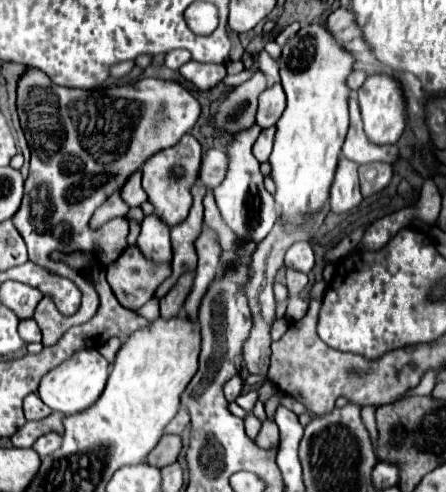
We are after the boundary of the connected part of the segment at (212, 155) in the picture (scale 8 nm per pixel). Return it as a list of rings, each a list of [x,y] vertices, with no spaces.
[[[209,148],[205,158],[203,158],[203,164],[201,164],[199,180],[207,188],[217,188],[225,180],[227,166],[229,166],[229,158],[227,158],[225,150],[221,150],[221,148]]]

